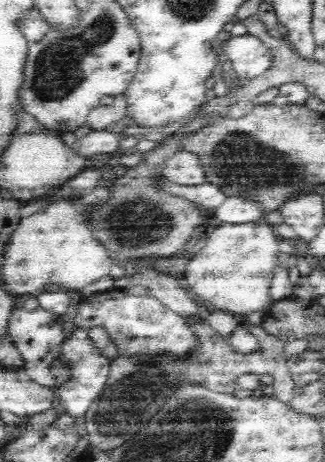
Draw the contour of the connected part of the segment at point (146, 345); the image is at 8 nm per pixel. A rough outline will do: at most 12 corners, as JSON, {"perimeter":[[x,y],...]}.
{"perimeter":[[123,290],[83,297],[74,326],[118,354],[186,356],[185,317]]}

